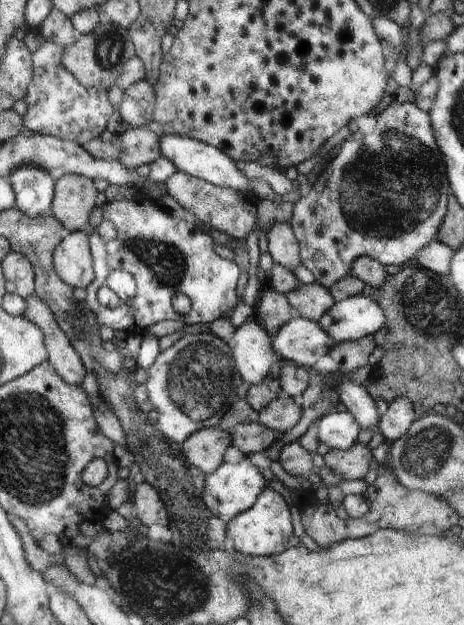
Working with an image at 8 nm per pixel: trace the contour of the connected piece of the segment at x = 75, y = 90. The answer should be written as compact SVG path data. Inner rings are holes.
M45 40L43 45L32 53L33 74L25 90L24 101L27 111L24 126L40 135L51 135L83 146L89 140L101 138L111 124L111 116L119 117L119 104L114 106L108 99L110 88L87 88L62 64L63 48L55 42Z

